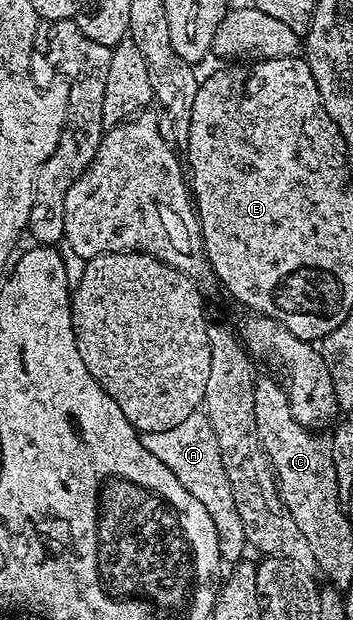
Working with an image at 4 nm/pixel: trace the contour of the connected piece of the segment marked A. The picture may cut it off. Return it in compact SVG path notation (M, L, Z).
M197 410L190 414L190 418L186 418L186 422L170 430L145 432L140 441L142 446L150 450L150 454L154 454L158 462L165 464L174 474L174 478L178 478L178 482L182 482L182 486L186 486L186 490L190 490L190 494L194 494L194 498L198 498L198 502L206 508L206 514L210 514L220 539L221 561L228 566L237 563L246 552L242 518L238 518L234 494L230 494L230 478L226 478L222 454L218 450L218 442L214 438L207 411Z

